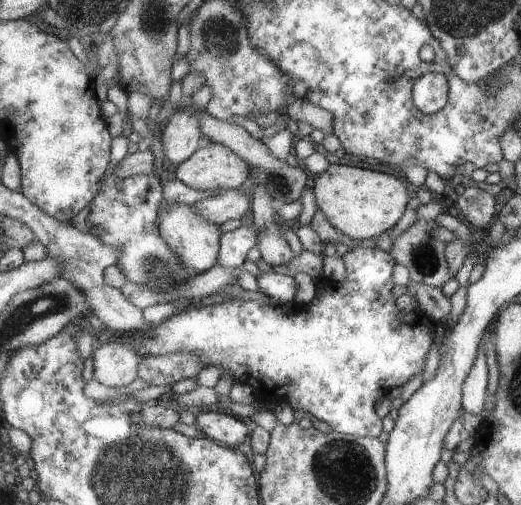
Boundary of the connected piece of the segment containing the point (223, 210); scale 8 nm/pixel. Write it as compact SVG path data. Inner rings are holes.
M232 189L224 190L220 195L199 200L194 205L204 219L208 217L212 223L222 225L222 223L226 223L230 219L243 220L244 215L248 211L252 211L252 200L251 190Z

